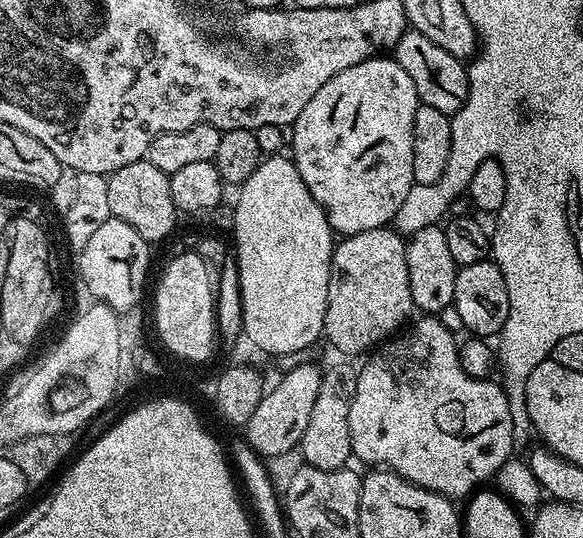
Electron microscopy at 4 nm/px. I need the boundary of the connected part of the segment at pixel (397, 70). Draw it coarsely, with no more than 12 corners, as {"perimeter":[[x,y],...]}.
{"perimeter":[[382,54],[335,74],[291,159],[342,237],[413,185],[415,82]]}

